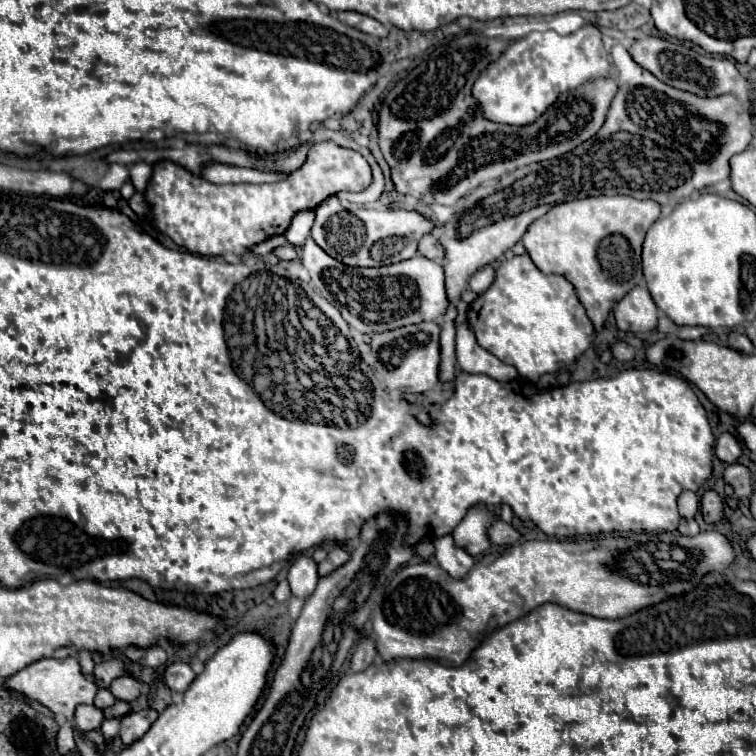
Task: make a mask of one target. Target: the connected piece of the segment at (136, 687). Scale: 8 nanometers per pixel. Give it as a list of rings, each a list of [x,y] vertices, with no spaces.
[[[119,677],[109,685],[109,689],[113,695],[129,703],[141,695],[141,683],[135,677]]]

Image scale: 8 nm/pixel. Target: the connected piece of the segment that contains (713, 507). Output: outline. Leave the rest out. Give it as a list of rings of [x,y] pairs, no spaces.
[[[709,489],[701,497],[701,513],[707,523],[717,523],[723,519],[723,499],[717,495],[717,491]]]

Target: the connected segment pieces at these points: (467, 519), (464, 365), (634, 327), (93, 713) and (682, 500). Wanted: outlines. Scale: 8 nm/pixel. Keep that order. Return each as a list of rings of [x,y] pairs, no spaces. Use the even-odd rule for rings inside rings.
[[[479,503],[467,511],[467,515],[451,531],[451,535],[459,547],[467,549],[475,557],[475,555],[479,555],[491,547],[491,541],[487,537],[487,529],[495,521],[497,521],[495,509]]]
[[[465,324],[457,327],[455,347],[457,347],[457,363],[465,373],[483,373],[495,381],[513,381],[519,377],[513,365],[499,361],[495,355],[487,353],[479,347],[475,333]]]
[[[635,287],[615,307],[615,321],[621,331],[651,331],[657,327],[657,305],[645,287]]]
[[[79,705],[79,707],[75,710],[75,723],[77,723],[77,727],[79,727],[79,731],[83,731],[83,733],[89,733],[89,731],[93,731],[100,727],[100,722],[104,720],[104,716],[101,710],[92,705]],[[96,723],[99,723],[98,726],[95,726]]]
[[[683,491],[677,497],[677,505],[679,505],[679,515],[685,519],[695,517],[695,513],[699,509],[699,501],[697,501],[697,495],[693,491]]]

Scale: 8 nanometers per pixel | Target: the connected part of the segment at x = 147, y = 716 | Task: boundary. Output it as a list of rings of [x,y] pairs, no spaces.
[[[143,709],[139,713],[133,713],[133,715],[125,715],[123,721],[121,721],[121,731],[119,731],[119,737],[125,745],[131,745],[133,741],[141,739],[149,727],[155,723],[157,719],[157,711],[155,709]]]

